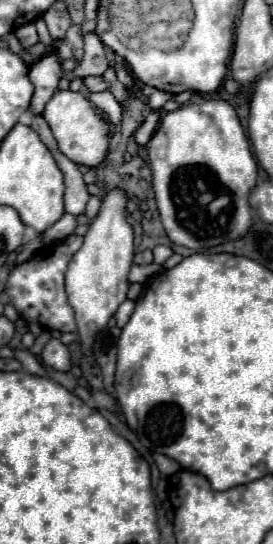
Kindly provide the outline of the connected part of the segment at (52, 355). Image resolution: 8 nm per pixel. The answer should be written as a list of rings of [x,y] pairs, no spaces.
[[[50,338],[48,344],[42,350],[42,360],[56,368],[56,370],[70,370],[72,362],[70,362],[70,352],[68,348],[58,340],[58,338]]]

